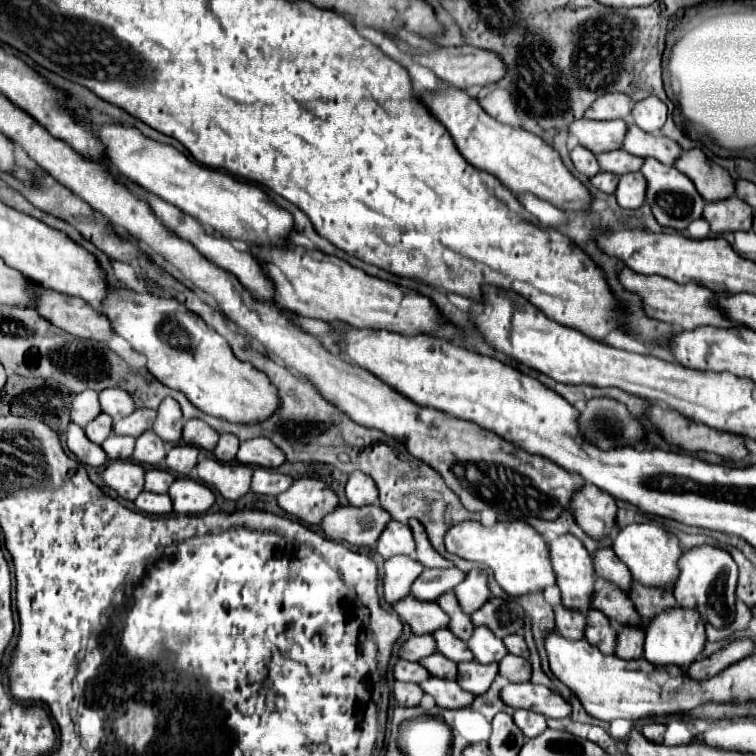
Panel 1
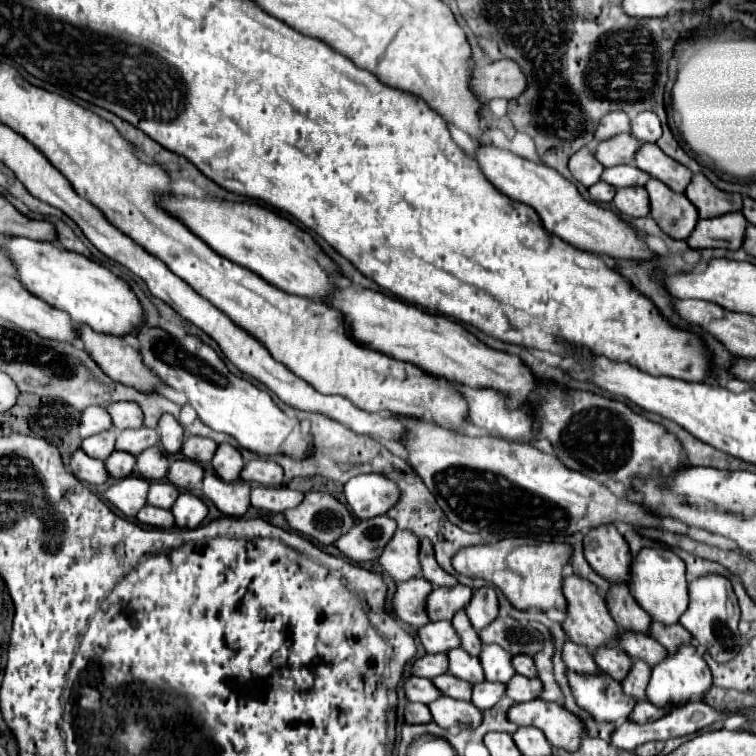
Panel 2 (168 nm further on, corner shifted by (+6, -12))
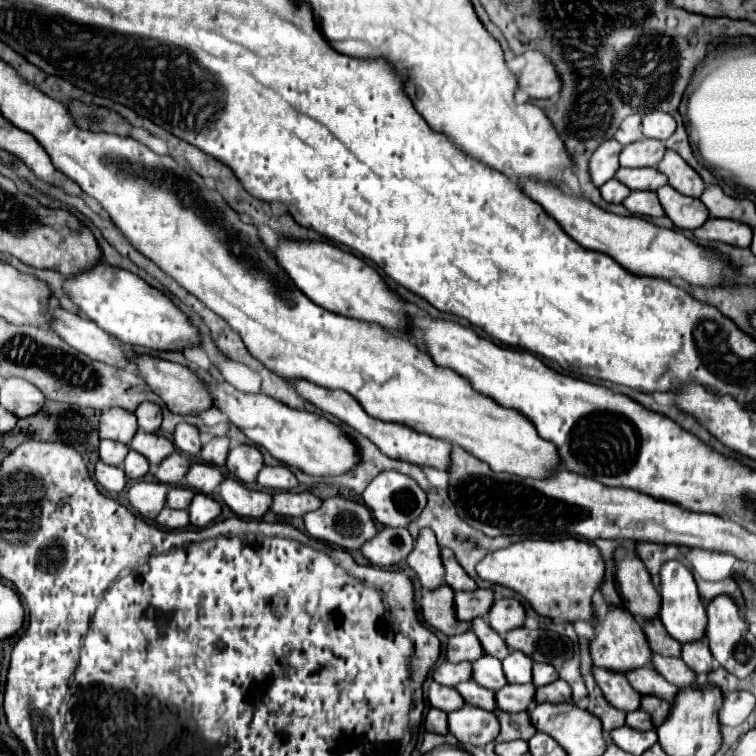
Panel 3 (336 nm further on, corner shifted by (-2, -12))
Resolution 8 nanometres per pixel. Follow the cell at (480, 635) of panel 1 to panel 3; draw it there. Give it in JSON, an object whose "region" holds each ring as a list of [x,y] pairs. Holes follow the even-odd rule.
{"region":[[[510,652],[504,660],[504,676],[510,684],[524,684],[532,682],[532,660],[522,656],[522,652]]]}

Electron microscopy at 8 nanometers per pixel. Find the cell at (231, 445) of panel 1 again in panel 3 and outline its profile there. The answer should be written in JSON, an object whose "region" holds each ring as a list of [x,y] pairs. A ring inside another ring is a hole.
{"region":[[[240,444],[234,446],[228,452],[228,460],[226,460],[226,468],[232,476],[236,476],[240,482],[244,484],[252,484],[260,472],[260,468],[264,466],[262,462],[262,454],[256,446],[252,444]]]}

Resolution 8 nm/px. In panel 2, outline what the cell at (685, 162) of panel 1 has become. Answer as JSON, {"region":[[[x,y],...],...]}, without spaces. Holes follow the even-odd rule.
{"region":[[[696,174],[684,192],[698,208],[700,218],[714,218],[742,210],[742,196],[718,190],[704,174]]]}

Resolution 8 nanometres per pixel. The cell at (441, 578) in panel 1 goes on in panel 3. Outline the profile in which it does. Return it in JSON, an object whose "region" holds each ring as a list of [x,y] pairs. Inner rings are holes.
{"region":[[[476,588],[474,592],[454,592],[456,618],[470,622],[476,616],[486,616],[492,602],[494,592],[490,588]]]}

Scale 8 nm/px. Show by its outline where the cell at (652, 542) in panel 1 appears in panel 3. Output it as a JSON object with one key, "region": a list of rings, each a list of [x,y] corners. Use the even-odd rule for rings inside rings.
{"region":[[[666,560],[660,568],[660,620],[670,636],[674,636],[680,644],[700,640],[704,638],[704,626],[706,626],[706,608],[698,596],[698,588],[694,582],[694,576],[690,568],[686,568],[680,560]]]}

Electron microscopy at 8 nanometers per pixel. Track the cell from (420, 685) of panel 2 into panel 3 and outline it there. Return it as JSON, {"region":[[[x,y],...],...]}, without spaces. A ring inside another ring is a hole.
{"region":[[[432,682],[430,688],[428,688],[428,702],[434,706],[434,708],[440,708],[444,712],[452,712],[452,710],[458,710],[464,700],[462,696],[454,690],[454,688],[448,688],[448,686],[442,686],[438,682]]]}

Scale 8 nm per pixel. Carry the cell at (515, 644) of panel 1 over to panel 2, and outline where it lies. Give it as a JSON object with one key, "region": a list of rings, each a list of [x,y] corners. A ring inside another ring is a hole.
{"region":[[[516,656],[516,658],[512,658],[512,664],[514,664],[514,670],[518,674],[526,676],[526,678],[536,678],[538,676],[532,656]]]}

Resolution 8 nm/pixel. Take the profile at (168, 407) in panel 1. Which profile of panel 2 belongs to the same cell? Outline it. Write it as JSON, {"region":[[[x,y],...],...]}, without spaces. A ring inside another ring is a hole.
{"region":[[[164,414],[160,418],[158,432],[160,432],[160,442],[166,448],[166,452],[178,454],[180,448],[182,448],[182,434],[184,434],[178,420],[174,416],[170,416],[170,414]]]}

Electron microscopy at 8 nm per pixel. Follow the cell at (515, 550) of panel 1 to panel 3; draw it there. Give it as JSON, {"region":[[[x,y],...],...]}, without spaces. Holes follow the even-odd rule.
{"region":[[[582,538],[524,539],[486,554],[478,562],[476,572],[482,580],[508,586],[522,594],[540,616],[556,622],[574,622],[592,620],[592,594],[602,582],[604,560],[592,542]]]}

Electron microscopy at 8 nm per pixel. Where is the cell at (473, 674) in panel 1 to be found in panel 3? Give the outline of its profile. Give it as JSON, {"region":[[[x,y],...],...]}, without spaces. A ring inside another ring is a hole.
{"region":[[[506,684],[496,690],[496,706],[506,712],[526,710],[534,702],[534,684]]]}

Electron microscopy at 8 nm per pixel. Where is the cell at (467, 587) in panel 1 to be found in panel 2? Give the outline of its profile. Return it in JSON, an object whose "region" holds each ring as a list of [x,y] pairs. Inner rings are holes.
{"region":[[[484,586],[478,592],[474,592],[474,600],[470,600],[470,604],[466,606],[466,614],[476,630],[486,628],[486,624],[498,618],[498,610],[500,604],[494,586]]]}

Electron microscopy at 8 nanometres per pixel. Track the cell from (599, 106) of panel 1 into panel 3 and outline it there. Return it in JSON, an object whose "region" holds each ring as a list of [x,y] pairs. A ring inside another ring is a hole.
{"region":[[[632,114],[626,120],[622,120],[618,132],[614,134],[614,140],[618,140],[622,146],[636,142],[642,138],[642,130],[640,130],[640,114]]]}

